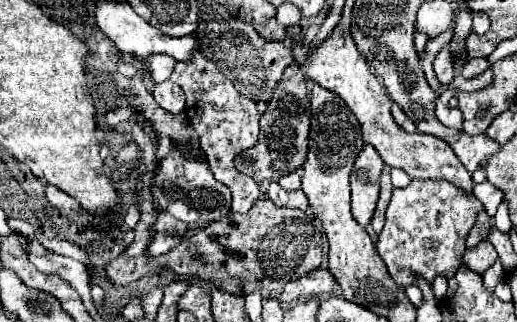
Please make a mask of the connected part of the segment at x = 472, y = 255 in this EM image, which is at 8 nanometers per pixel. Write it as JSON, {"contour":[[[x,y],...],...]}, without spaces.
{"contour":[[[482,241],[474,249],[466,249],[466,253],[464,253],[464,265],[470,267],[472,271],[480,273],[480,275],[488,267],[492,267],[496,259],[498,259],[498,253],[496,253],[496,249],[492,247],[490,241]]]}

